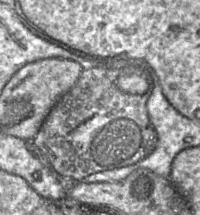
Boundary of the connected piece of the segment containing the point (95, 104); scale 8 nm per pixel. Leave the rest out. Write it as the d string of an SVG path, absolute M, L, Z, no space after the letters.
M142 67L82 70L72 89L51 109L32 142L57 174L80 182L97 172L135 164L154 151L157 133L146 107L152 91L133 95L120 91L116 85L119 76L145 73L139 70Z

